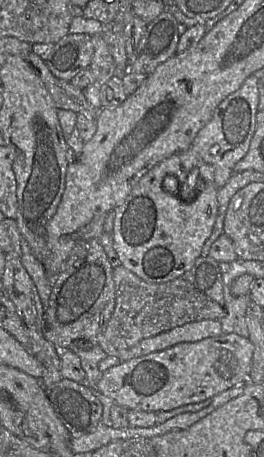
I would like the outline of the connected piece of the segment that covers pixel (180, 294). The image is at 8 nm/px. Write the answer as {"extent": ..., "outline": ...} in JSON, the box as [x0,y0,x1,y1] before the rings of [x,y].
{"extent":[99,256,225,357],"outline":[[[200,256],[194,265],[178,278],[164,283],[149,283],[122,264],[113,269],[116,304],[113,315],[99,345],[108,356],[119,357],[121,352],[146,338],[204,319],[220,319],[224,315],[225,300],[219,262]]]}

